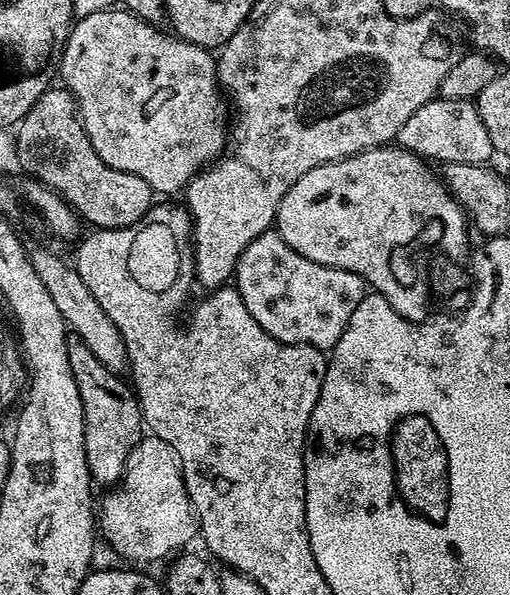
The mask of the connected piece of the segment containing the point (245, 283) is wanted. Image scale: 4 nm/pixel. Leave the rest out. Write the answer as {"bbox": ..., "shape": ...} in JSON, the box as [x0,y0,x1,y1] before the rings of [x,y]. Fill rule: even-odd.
{"bbox":[232,230,368,350],"shape":[[[276,230],[248,242],[236,262],[232,280],[244,298],[244,306],[248,306],[248,314],[272,338],[282,344],[307,344],[323,350],[336,346],[348,326],[348,318],[352,318],[356,306],[360,306],[368,292],[362,277],[304,258]]]}

